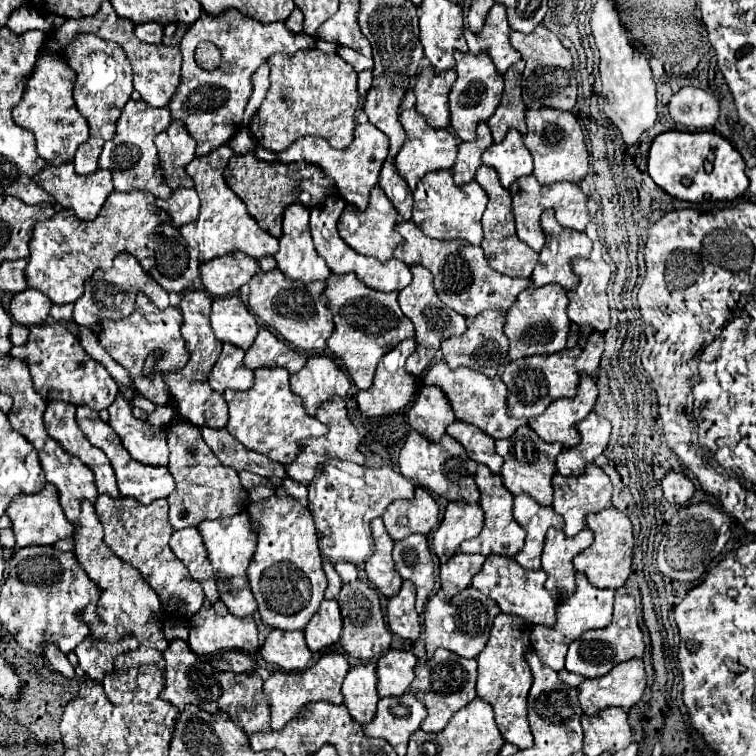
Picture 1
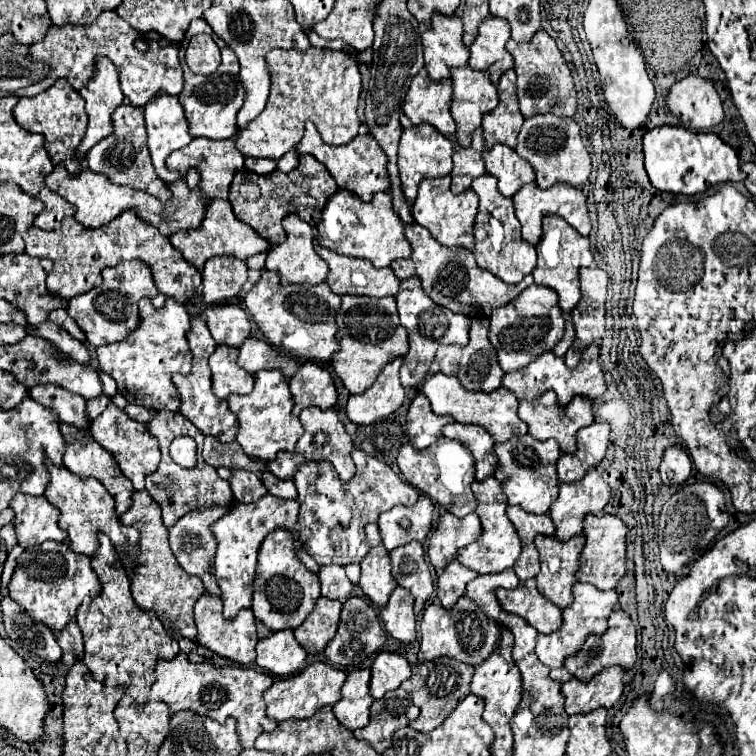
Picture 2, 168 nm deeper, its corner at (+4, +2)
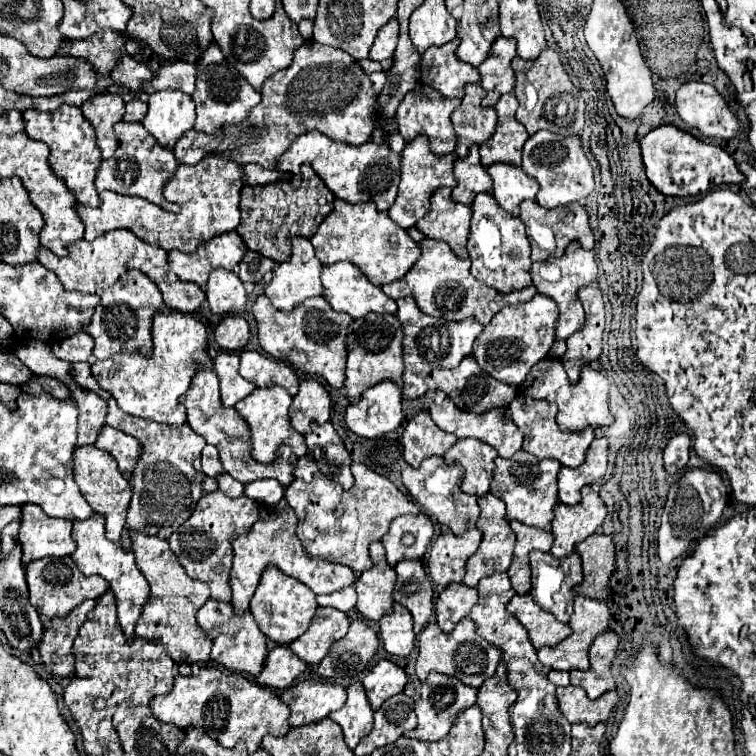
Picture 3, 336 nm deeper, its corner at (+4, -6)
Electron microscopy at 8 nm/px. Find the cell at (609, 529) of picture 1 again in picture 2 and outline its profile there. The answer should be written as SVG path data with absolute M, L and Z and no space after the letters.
M601 513L601 515L587 515L585 517L585 527L583 535L587 537L585 549L579 557L579 571L575 573L577 581L585 581L595 585L597 589L615 589L621 577L625 575L625 539L627 539L627 525L611 515L611 513Z

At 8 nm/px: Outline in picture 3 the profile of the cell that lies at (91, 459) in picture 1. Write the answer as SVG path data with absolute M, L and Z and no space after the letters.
M93 445L87 447L77 447L73 453L73 463L75 463L75 481L81 489L81 493L85 495L87 503L105 517L105 537L113 543L119 543L121 539L121 531L125 525L125 515L127 515L127 507L131 501L131 485L129 481L123 477L123 473L119 471L115 459L111 459L111 455L107 455L107 451L103 449L95 449Z

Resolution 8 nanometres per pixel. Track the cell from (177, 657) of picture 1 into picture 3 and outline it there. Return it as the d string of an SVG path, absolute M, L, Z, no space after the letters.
M203 667L197 677L193 677L193 675L175 677L173 691L167 695L155 697L151 701L151 711L159 721L173 723L179 729L189 729L189 727L203 729L207 735L211 735L211 739L215 739L223 747L233 747L237 741L245 741L249 751L257 751L257 747L261 745L261 739L267 733L287 735L287 731L289 731L289 723L287 723L289 707L279 699L279 695L275 691L271 691L267 687L263 689L239 673L225 673L225 671L215 669L215 667Z

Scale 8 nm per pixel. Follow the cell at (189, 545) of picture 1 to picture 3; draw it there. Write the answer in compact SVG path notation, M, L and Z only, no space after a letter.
M217 489L213 493L203 495L197 501L197 507L191 513L191 517L169 537L169 545L191 579L205 581L211 587L213 599L229 601L231 599L229 571L231 571L231 561L233 561L231 539L247 533L257 519L259 519L257 501L247 499L247 497L229 499L223 491Z

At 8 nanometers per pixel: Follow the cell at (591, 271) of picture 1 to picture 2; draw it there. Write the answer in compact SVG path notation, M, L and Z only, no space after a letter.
M597 265L581 267L581 299L573 307L571 321L575 325L575 341L571 349L565 353L565 363L575 367L581 361L581 351L591 345L599 343L605 335L605 297L607 297L607 273Z

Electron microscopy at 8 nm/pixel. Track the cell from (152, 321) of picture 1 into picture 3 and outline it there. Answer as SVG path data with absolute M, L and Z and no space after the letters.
M157 313L153 319L153 355L143 357L139 353L119 353L115 357L97 361L91 365L91 373L109 391L119 407L135 417L151 419L155 423L181 425L187 421L185 407L179 405L179 397L189 389L191 377L199 369L211 367L207 345L207 329L201 321L183 313Z

